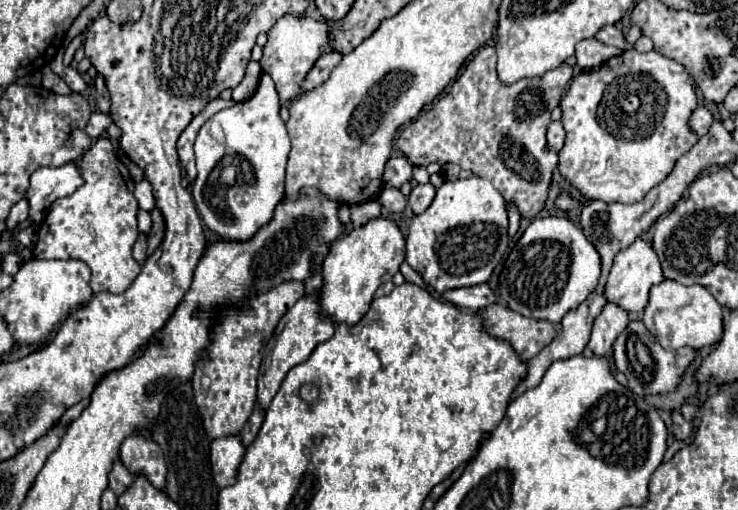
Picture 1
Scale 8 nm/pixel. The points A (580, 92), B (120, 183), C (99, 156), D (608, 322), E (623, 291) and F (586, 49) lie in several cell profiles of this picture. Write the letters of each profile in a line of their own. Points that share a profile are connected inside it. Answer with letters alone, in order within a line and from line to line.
A
B C
D
E
F

